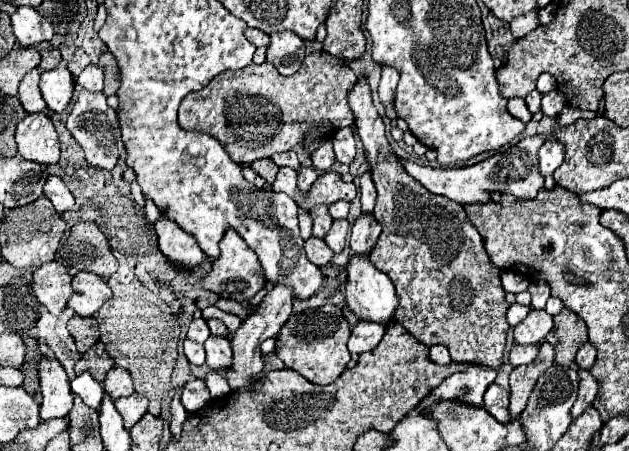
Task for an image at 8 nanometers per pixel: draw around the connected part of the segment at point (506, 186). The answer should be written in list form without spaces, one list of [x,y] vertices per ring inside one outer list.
[[[532,136],[520,140],[516,146],[494,154],[492,158],[478,162],[474,166],[466,168],[432,168],[432,166],[420,166],[408,160],[402,160],[405,170],[410,176],[414,176],[424,188],[428,188],[432,194],[446,196],[448,200],[454,200],[458,204],[480,204],[488,202],[492,192],[500,194],[512,194],[516,198],[534,198],[544,188],[544,178],[538,172],[538,148],[544,144],[542,136]]]

